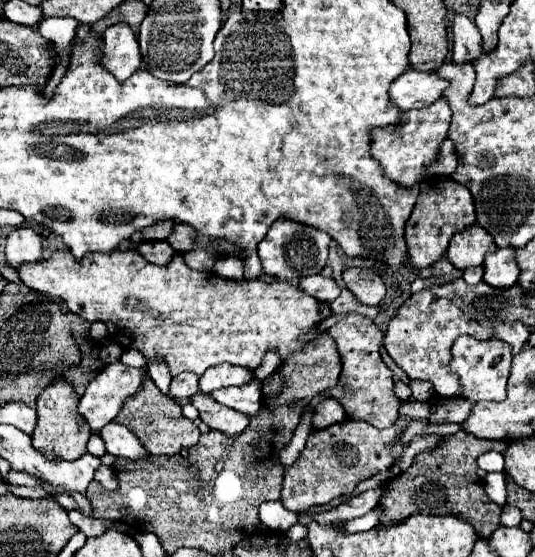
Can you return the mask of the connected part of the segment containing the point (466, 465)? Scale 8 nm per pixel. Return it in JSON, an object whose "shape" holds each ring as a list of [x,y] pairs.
{"shape":[[[458,432],[454,436],[444,436],[442,442],[434,450],[426,450],[418,454],[410,466],[410,470],[398,474],[384,486],[384,494],[378,502],[382,508],[382,516],[376,528],[396,524],[406,520],[412,514],[430,514],[430,516],[444,516],[454,514],[458,518],[466,518],[480,538],[488,538],[500,526],[500,512],[502,506],[494,504],[486,492],[484,484],[478,480],[478,456],[488,450],[506,450],[506,442],[498,440],[480,440],[472,434]]]}

